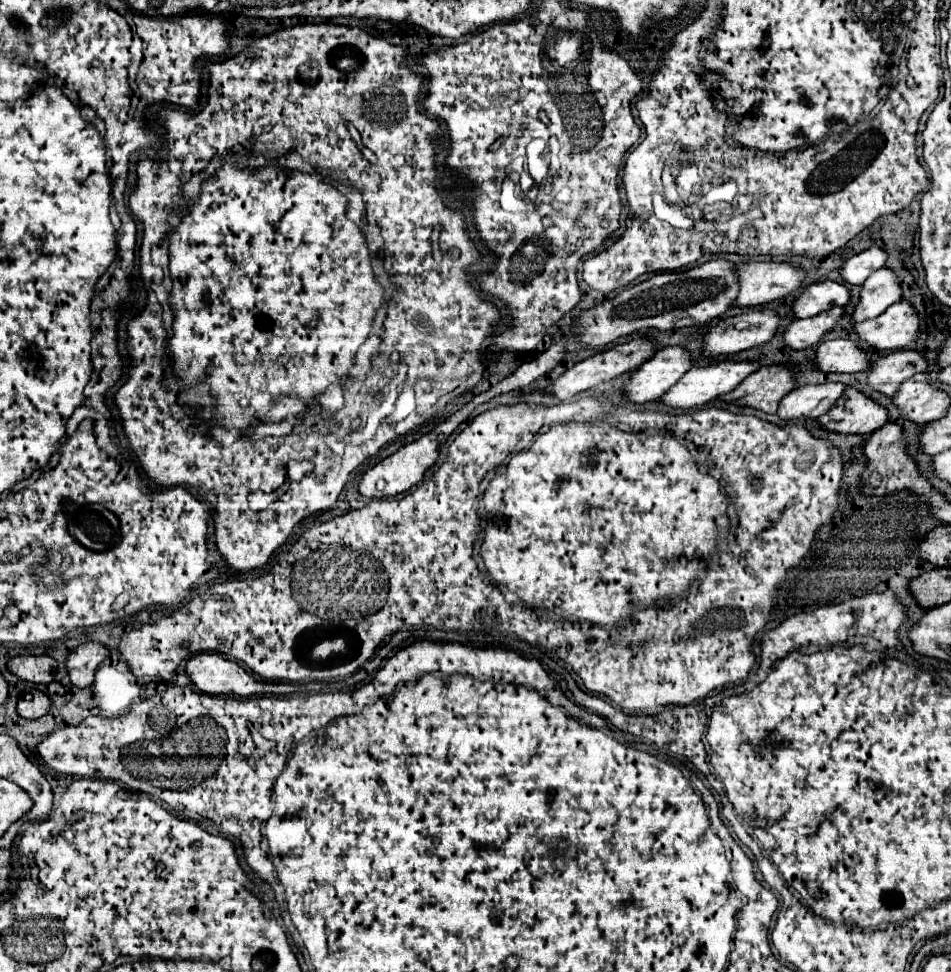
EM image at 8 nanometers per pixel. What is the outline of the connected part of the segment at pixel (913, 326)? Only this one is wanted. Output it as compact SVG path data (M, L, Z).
M902 299L900 303L888 307L876 319L856 323L854 331L880 351L904 349L912 341L916 341L920 333L920 317L914 305Z

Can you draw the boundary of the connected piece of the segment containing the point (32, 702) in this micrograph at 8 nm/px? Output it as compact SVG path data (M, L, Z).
M28 689L18 699L18 707L16 709L18 709L18 715L22 715L26 719L40 719L46 713L50 713L52 701L50 701L50 697L44 691Z

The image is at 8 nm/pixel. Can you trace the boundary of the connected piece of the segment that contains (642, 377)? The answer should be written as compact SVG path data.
M680 345L664 347L630 377L624 391L634 403L660 399L674 383L684 377L690 367L692 357L688 349Z

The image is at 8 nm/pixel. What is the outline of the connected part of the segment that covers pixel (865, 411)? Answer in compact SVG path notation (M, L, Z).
M848 387L836 409L818 417L818 421L828 431L864 435L884 427L888 423L888 411L874 399L860 393L856 387Z

